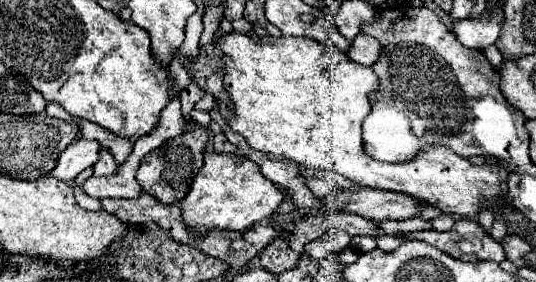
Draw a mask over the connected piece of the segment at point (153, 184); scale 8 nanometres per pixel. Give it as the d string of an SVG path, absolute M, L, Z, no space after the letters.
M204 128L188 130L186 134L164 142L160 148L156 148L154 152L150 152L142 158L142 162L138 166L138 172L136 172L138 184L142 186L144 192L154 196L162 204L180 202L188 194L194 176L200 172L200 168L204 164L206 144L208 144L208 132Z

